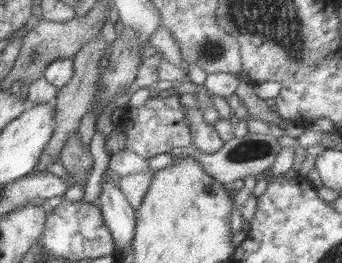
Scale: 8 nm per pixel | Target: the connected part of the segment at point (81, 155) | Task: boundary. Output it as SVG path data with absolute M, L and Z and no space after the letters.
M79 131L73 133L65 145L63 145L63 154L60 162L64 165L67 173L72 176L77 184L85 187L87 179L91 174L91 167L93 169L94 159L91 157L89 151L86 152L84 144L81 140Z

